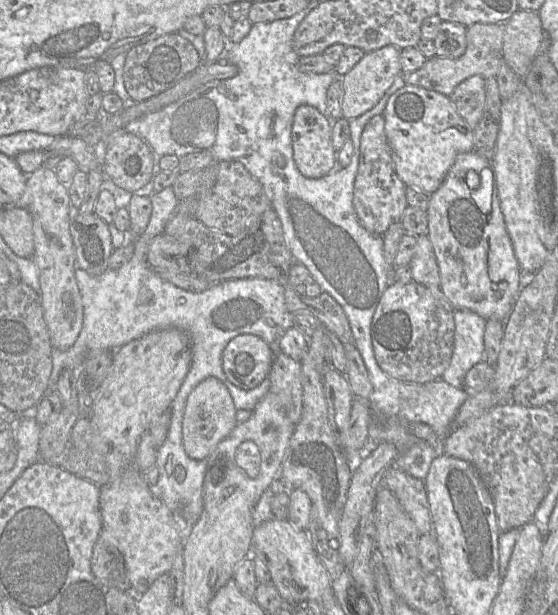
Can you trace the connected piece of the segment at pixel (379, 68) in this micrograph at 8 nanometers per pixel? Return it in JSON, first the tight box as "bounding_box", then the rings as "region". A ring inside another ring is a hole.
{"bounding_box":[342,45,402,120],"region":[[[393,45],[366,53],[364,57],[344,76],[342,76],[342,118],[353,120],[373,109],[394,80],[402,74],[400,64],[401,50]]]}

